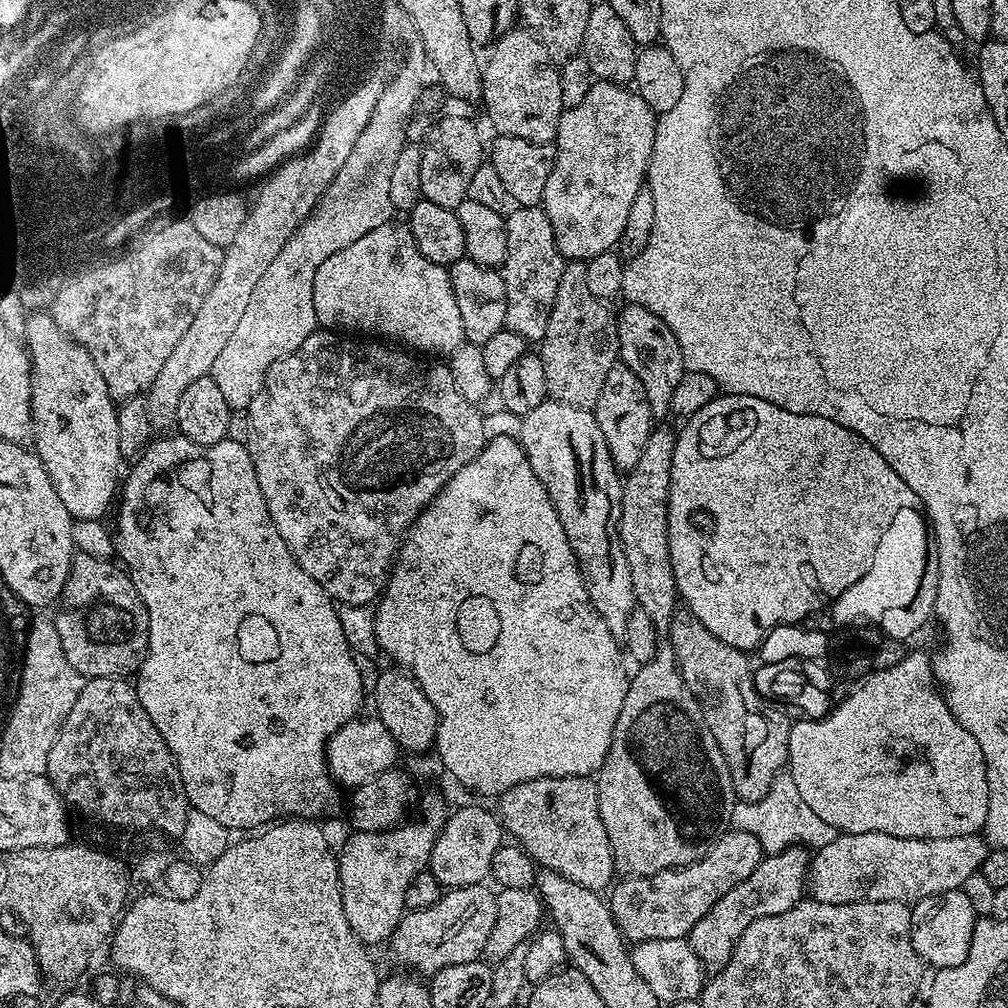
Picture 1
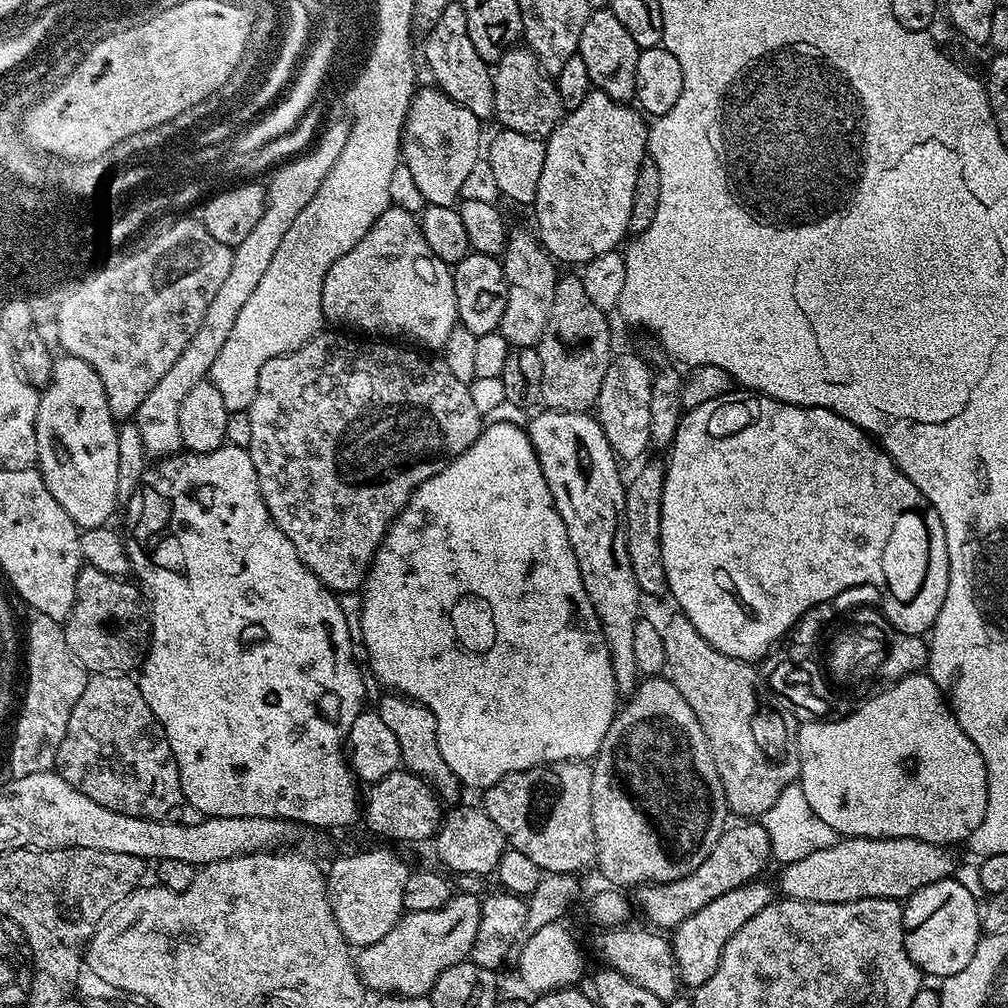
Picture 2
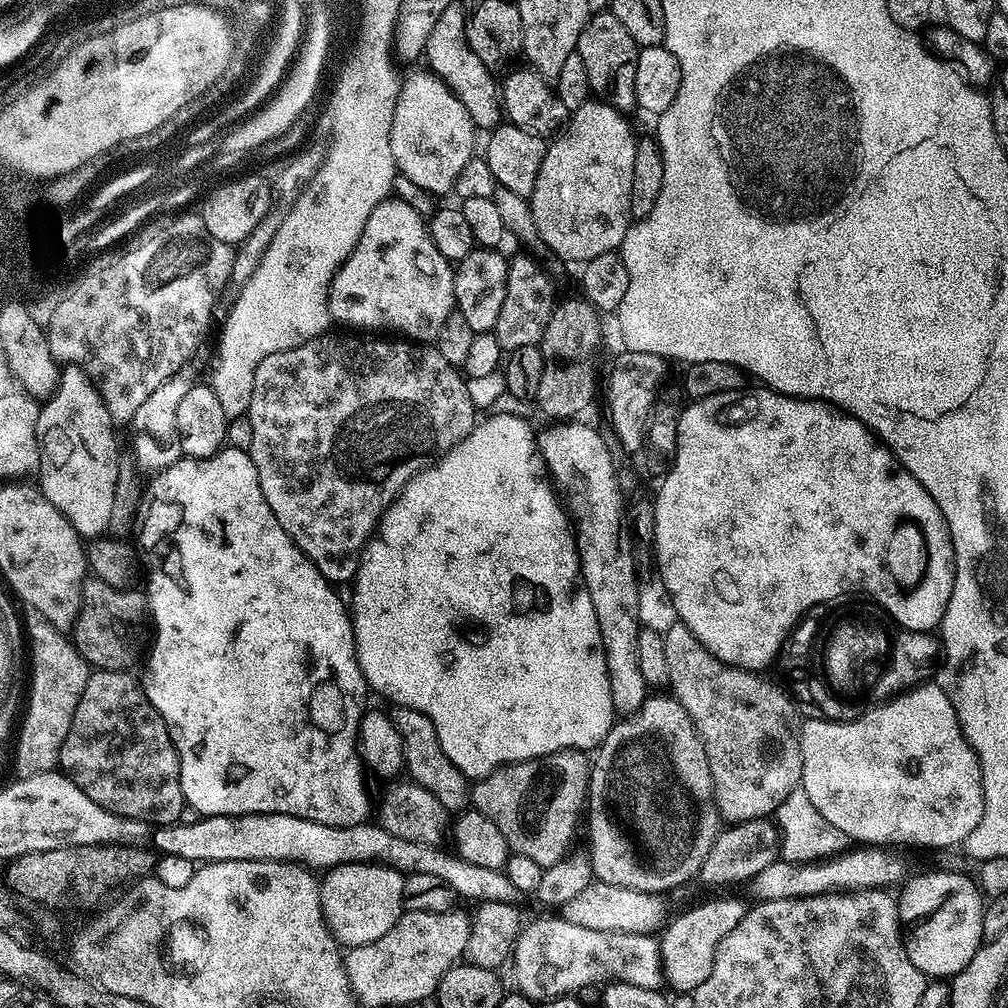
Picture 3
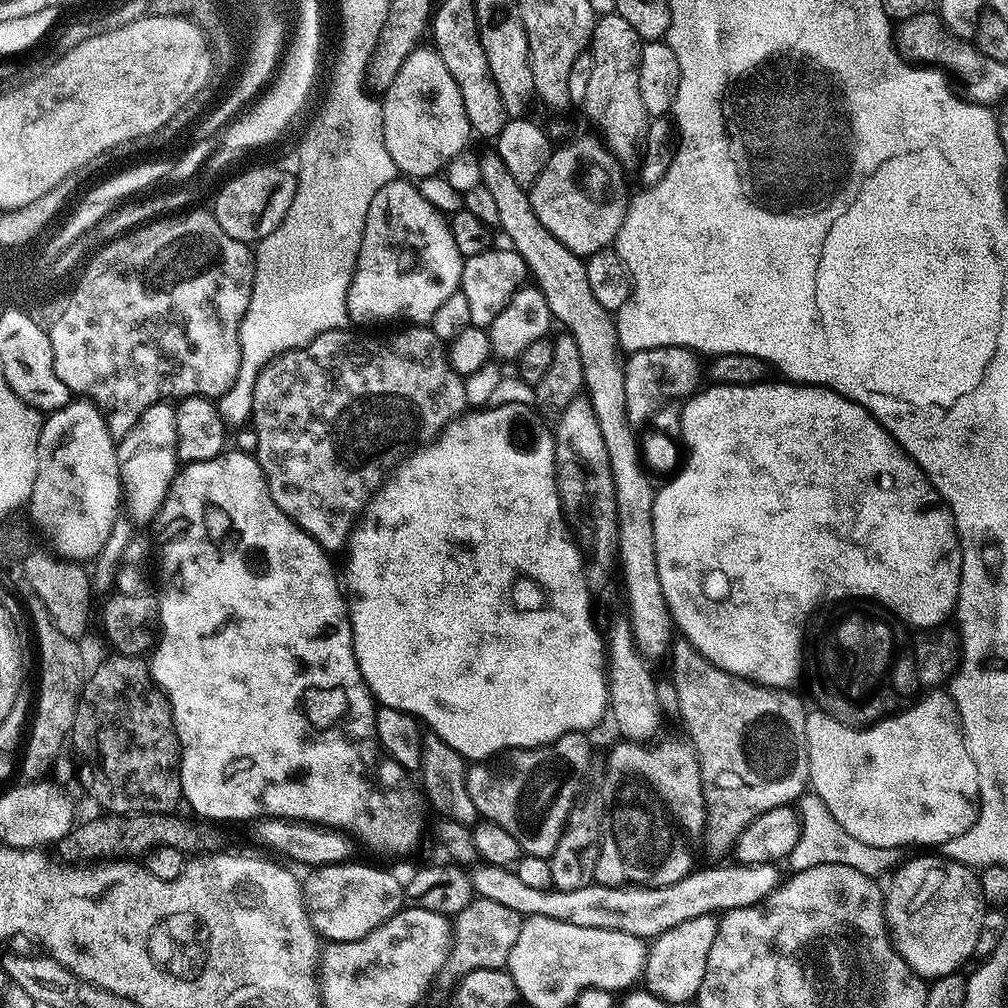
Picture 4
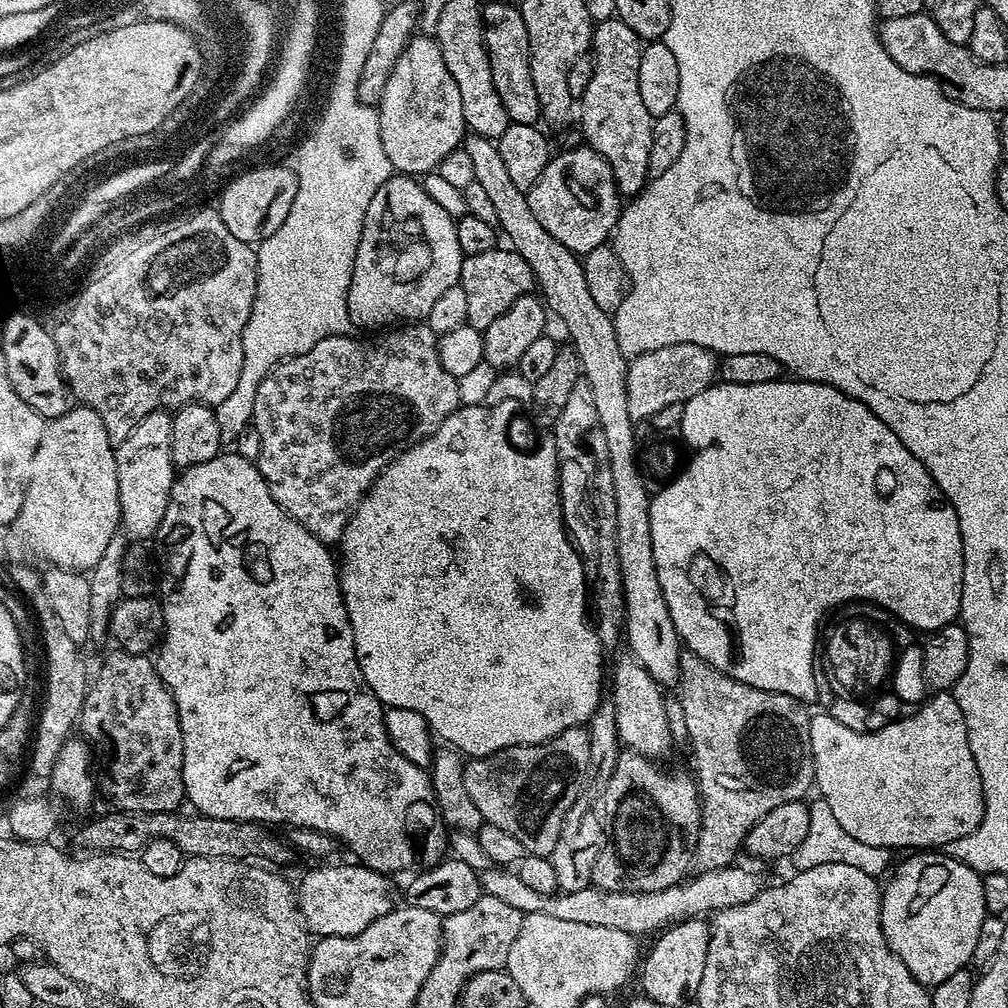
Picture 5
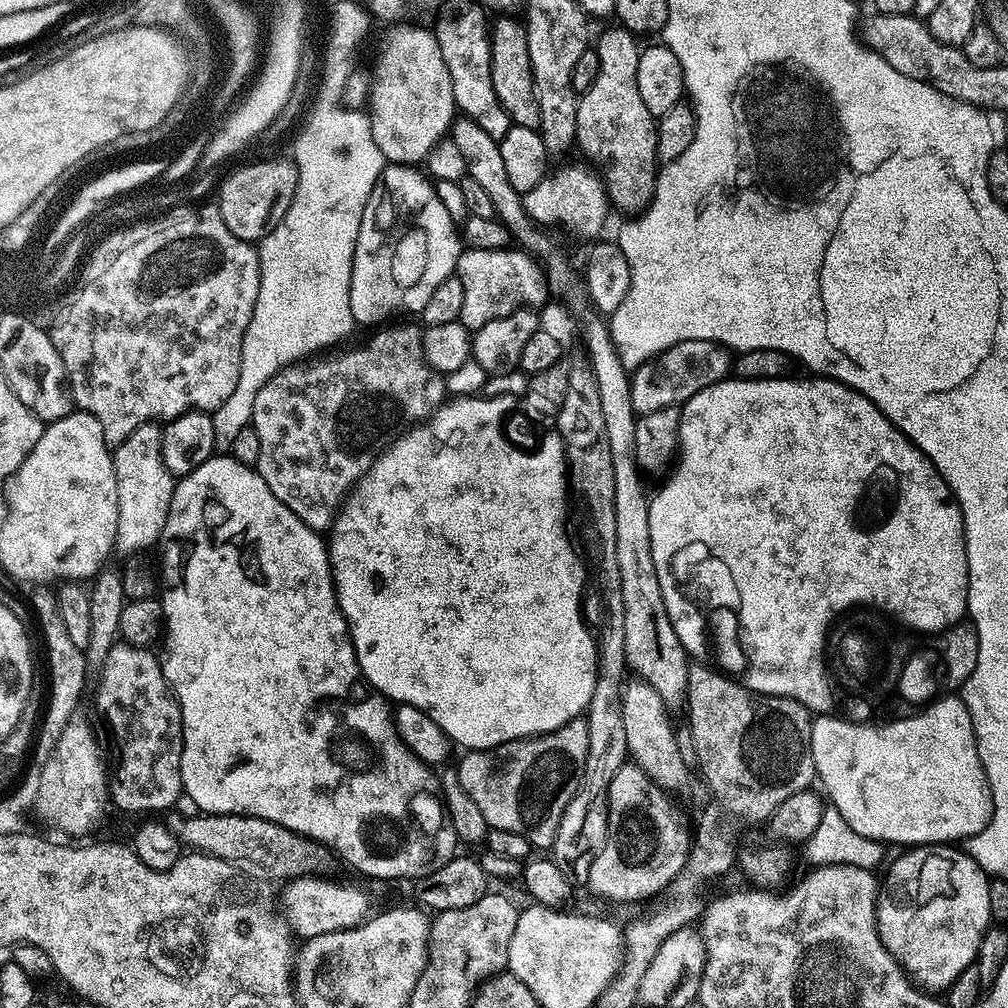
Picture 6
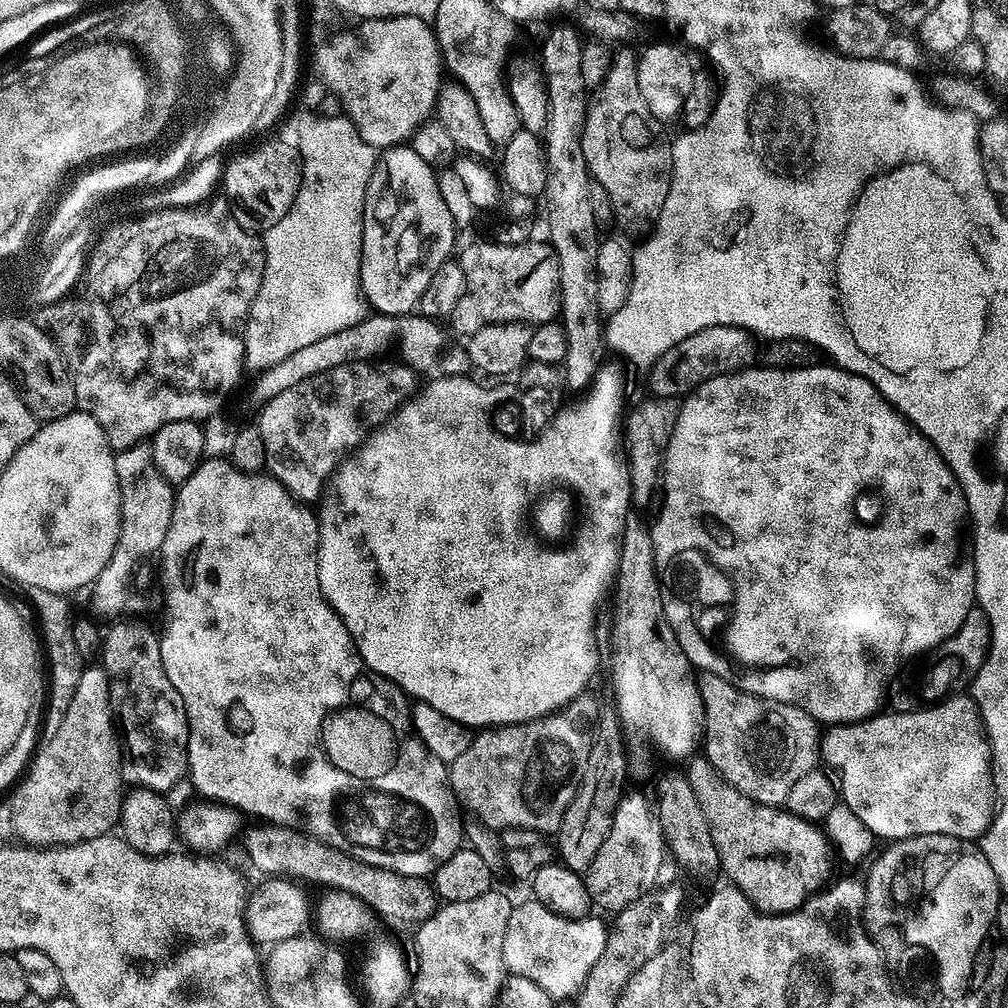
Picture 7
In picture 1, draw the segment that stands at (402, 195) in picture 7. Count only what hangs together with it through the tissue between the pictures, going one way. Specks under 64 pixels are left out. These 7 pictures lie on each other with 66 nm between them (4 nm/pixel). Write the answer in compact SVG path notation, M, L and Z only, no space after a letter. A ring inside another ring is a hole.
M389 222L370 230L370 234L362 234L358 242L350 242L346 250L330 254L318 266L318 274L314 274L317 325L344 334L355 333L352 331L357 328L365 332L360 333L365 337L383 338L420 354L451 354L465 343L465 338L449 269L430 262L418 250L407 223L396 223Z

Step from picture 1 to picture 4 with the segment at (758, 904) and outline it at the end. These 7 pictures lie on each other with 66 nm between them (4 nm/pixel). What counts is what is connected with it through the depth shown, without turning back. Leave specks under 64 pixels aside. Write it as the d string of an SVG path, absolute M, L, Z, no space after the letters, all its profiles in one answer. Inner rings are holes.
M715 915L690 918L682 926L674 926L651 941L648 961L642 977L647 991L662 998L669 1006L695 1001L700 994L702 978L706 978L706 958L710 958L710 946L718 934L718 920Z

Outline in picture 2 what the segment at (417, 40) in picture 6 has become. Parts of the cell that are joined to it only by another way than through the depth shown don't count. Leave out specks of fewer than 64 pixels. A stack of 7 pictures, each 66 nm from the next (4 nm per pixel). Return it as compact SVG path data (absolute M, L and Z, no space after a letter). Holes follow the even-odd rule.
M420 86L412 93L412 101L404 119L404 134L400 142L402 164L408 168L409 177L413 179L414 186L421 191L424 201L451 208L460 200L462 182L470 174L474 162L482 159L482 140L480 144L482 121L474 114L470 114L466 106L454 102L445 92L441 92L439 87L431 87Z

